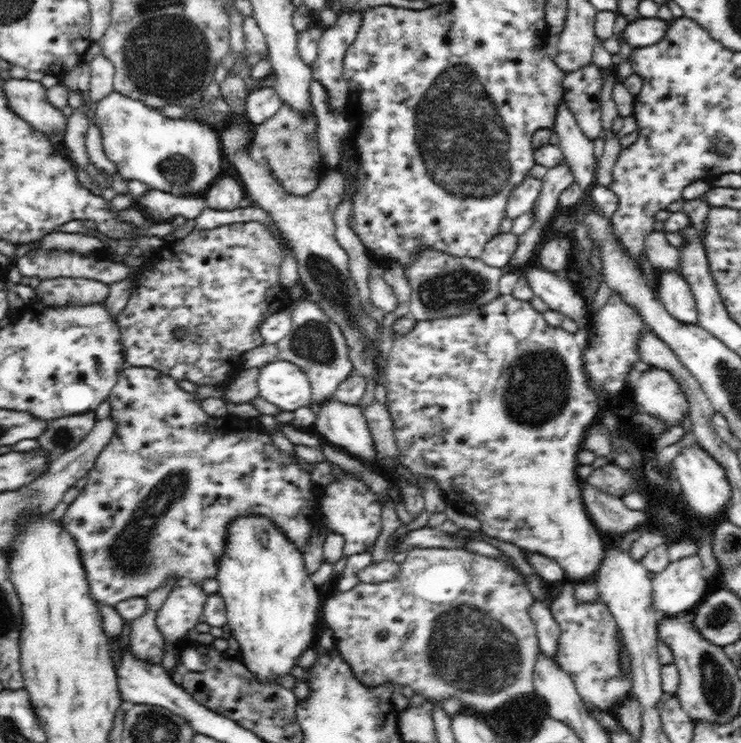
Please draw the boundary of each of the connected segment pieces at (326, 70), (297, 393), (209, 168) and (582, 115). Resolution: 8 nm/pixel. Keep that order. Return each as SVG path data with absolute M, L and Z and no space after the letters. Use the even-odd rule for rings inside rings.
M362 11L340 14L335 25L322 32L322 38L318 40L318 56L310 66L313 80L318 81L326 89L328 105L334 111L344 112L349 101L350 89L343 77L343 58L347 48L354 42L360 26L362 26Z
M272 361L262 367L258 376L259 396L284 412L294 413L311 405L310 380L288 361Z
M112 90L106 98L94 103L96 125L102 131L101 143L105 155L116 164L117 172L127 181L140 180L150 188L161 190L174 196L194 196L204 194L214 180L223 174L222 149L218 131L191 118L170 119L164 117L158 108L145 105L144 102L128 98Z
M591 62L563 78L563 98L577 125L589 139L595 140L604 131L601 123L600 98L604 77L600 67Z

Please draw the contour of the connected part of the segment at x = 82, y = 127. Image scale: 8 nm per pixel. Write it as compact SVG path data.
M83 108L72 110L72 114L67 120L65 139L63 143L69 150L68 156L74 160L73 165L79 165L86 168L89 162L89 156L85 146L85 140L89 129L89 118L83 112Z

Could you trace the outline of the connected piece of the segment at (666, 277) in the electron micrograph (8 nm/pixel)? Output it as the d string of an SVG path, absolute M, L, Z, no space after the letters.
M674 270L656 271L655 293L678 321L697 324L697 306L690 283Z

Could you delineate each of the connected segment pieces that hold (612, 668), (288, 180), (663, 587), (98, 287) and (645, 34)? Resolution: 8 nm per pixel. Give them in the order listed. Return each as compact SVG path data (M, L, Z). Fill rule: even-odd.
M568 580L561 584L561 593L550 603L550 610L555 622L560 627L559 641L557 651L555 652L555 661L558 666L568 673L568 676L574 681L574 686L582 698L587 708L597 707L606 711L608 708L620 705L627 698L634 697L632 692L633 679L629 675L626 677L620 670L620 649L624 647L622 638L619 638L620 631L613 614L606 604L600 600L598 602L582 602L578 604L574 598L574 588L568 584Z
M282 103L278 112L254 128L253 145L255 151L263 159L274 177L285 188L285 191L299 196L312 194L316 190L319 180L323 176L320 168L320 177L316 173L316 166L320 166L322 155L317 142L318 121L315 115L304 115Z
M688 556L670 563L651 579L652 604L664 617L688 615L707 594L708 579L704 578L702 559Z
M52 278L40 280L34 300L46 306L98 304L108 298L108 285L89 278Z
M641 16L627 24L621 37L632 48L650 46L661 40L669 24L670 21L664 21L658 17L647 18Z

